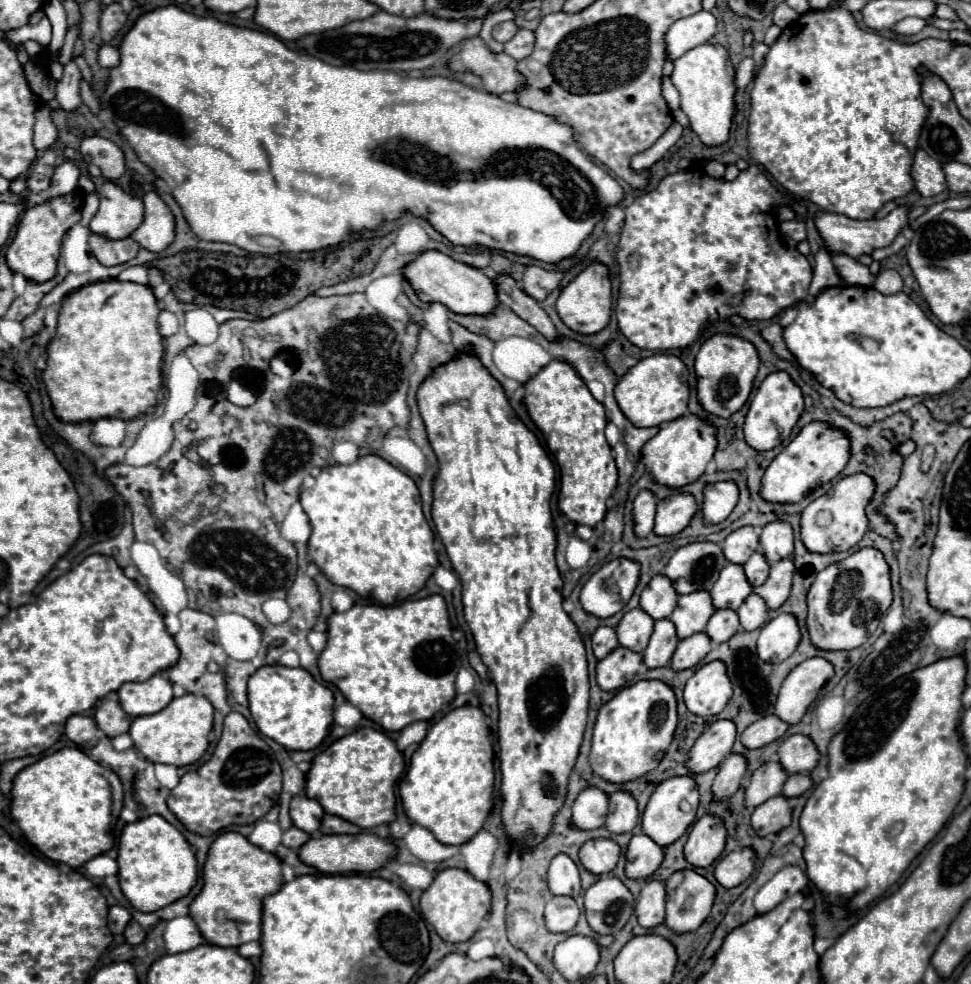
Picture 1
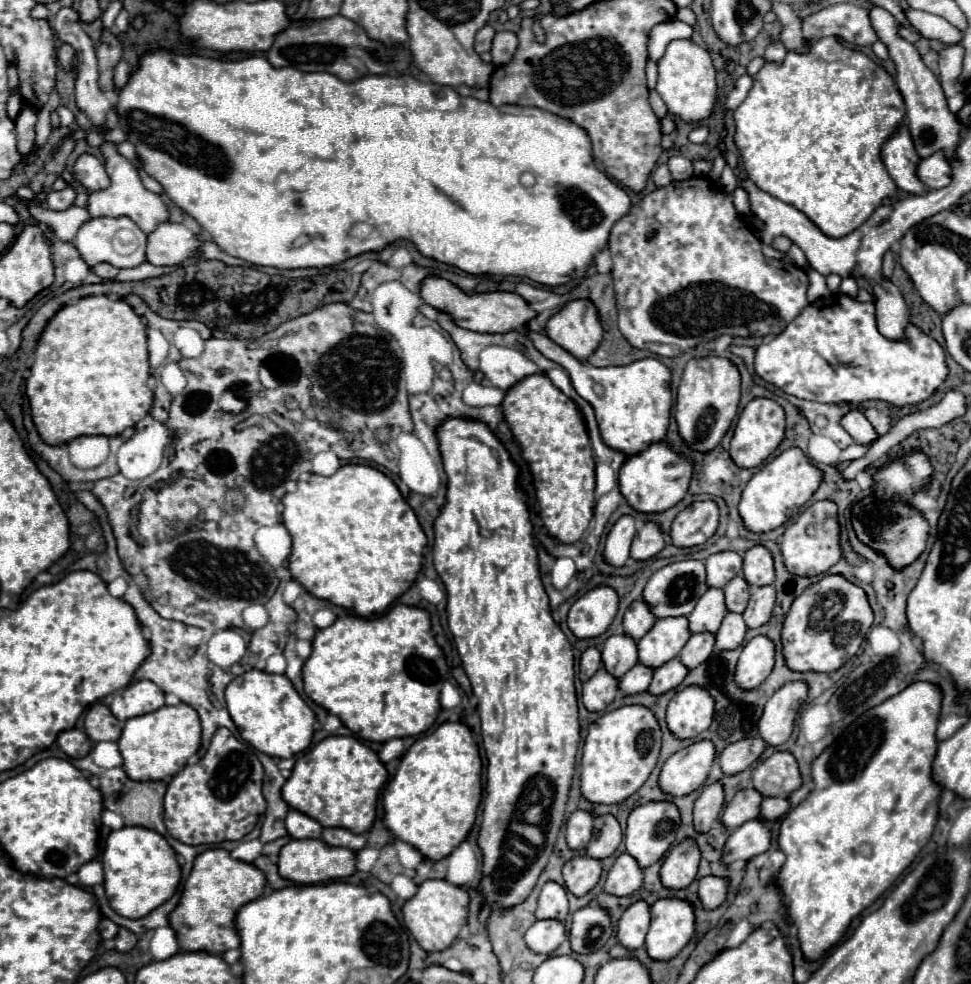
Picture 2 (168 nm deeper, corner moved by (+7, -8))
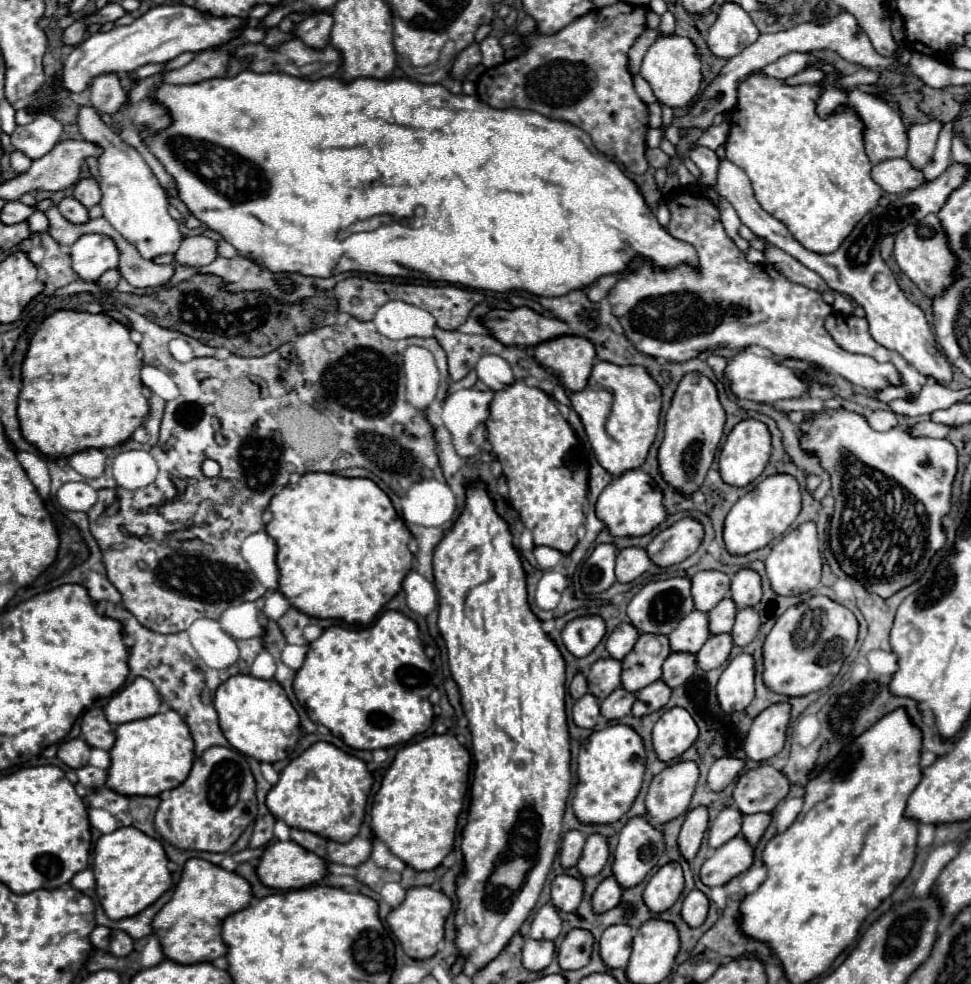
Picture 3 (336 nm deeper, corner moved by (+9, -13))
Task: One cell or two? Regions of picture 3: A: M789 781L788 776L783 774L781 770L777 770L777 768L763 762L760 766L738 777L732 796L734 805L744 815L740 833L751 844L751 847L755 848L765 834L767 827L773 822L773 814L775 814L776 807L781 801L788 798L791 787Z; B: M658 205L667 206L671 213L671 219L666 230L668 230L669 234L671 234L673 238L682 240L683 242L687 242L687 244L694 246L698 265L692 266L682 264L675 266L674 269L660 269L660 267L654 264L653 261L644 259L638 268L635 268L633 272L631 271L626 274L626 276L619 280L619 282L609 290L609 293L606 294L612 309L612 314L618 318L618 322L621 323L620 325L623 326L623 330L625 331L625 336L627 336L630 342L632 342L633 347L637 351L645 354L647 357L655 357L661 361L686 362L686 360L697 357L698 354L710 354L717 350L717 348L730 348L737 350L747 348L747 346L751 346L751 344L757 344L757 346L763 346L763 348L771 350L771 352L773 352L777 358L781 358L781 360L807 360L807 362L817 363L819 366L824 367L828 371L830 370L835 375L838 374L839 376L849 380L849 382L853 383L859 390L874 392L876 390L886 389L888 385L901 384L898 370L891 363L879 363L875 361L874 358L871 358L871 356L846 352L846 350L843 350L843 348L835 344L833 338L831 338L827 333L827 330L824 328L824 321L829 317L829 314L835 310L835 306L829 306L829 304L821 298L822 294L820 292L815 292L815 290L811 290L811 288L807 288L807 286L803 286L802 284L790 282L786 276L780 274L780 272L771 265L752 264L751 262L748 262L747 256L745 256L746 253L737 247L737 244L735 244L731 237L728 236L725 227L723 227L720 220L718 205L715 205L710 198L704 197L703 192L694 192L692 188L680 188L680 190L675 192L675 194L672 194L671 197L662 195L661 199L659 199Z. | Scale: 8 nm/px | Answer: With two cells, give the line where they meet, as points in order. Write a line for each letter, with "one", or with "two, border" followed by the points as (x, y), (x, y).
A: two, border (772, 814), (766, 811), (758, 811), (744, 815)
B: one

